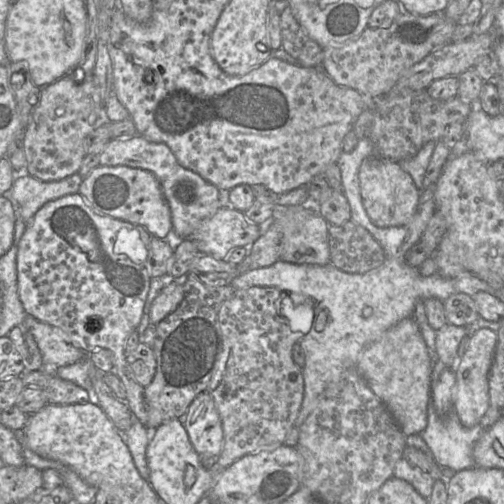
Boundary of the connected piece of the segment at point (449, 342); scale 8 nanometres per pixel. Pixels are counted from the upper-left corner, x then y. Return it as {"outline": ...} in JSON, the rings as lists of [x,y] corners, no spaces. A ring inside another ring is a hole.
{"outline":[[[447,323],[435,333],[435,356],[447,367],[453,369],[458,362],[457,350],[461,339],[472,334],[472,326],[455,326]]]}

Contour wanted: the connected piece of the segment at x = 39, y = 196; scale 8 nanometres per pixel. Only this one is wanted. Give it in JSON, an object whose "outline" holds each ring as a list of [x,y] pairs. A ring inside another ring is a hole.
{"outline":[[[22,172],[14,179],[11,194],[19,215],[29,223],[45,203],[65,195],[79,193],[82,179],[79,173],[74,173],[58,181],[41,181]]]}

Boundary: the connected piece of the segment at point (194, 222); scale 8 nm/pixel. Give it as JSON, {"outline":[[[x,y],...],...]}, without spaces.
{"outline":[[[136,134],[130,138],[112,138],[99,155],[99,165],[126,165],[150,171],[159,181],[171,211],[172,230],[187,239],[220,207],[220,190],[199,174],[179,164],[170,148]]]}

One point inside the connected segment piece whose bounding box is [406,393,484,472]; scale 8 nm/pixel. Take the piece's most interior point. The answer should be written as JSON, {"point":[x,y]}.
{"point":[451,444]}

